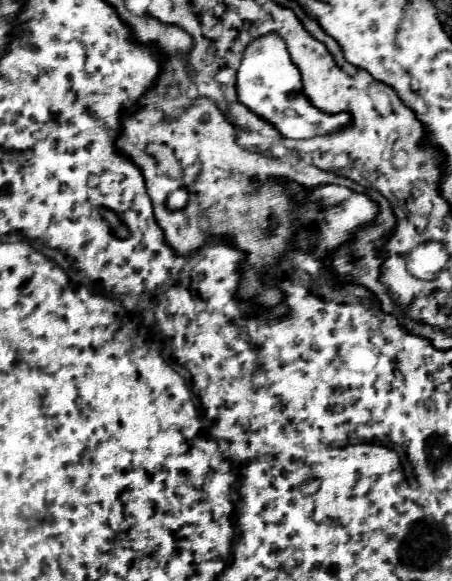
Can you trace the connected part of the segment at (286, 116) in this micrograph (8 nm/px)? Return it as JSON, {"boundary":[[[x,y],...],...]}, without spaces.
{"boundary":[[[267,33],[263,37],[253,39],[245,52],[237,71],[237,93],[239,101],[255,111],[259,117],[273,123],[283,137],[289,139],[311,139],[319,135],[331,135],[351,125],[353,117],[347,111],[325,113],[311,105],[307,95],[303,93],[301,73],[293,65],[285,41],[277,33]]]}

